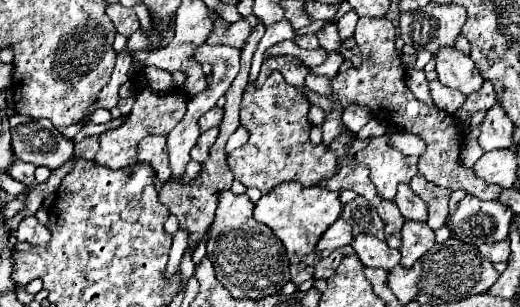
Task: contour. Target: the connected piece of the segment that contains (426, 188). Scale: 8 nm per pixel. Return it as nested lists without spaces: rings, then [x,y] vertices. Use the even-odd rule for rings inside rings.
[[[414,176],[410,182],[410,188],[414,190],[416,196],[420,196],[426,206],[428,206],[428,226],[432,230],[438,230],[446,224],[448,218],[448,200],[450,200],[450,190],[438,188],[432,182],[426,182],[424,176]]]

